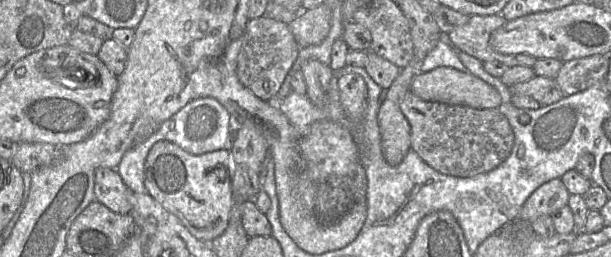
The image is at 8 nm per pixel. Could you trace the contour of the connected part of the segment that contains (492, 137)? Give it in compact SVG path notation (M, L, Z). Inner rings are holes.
M410 90L400 103L410 125L410 148L436 171L455 177L473 177L502 164L514 146L514 133L498 108L478 109L426 101Z

